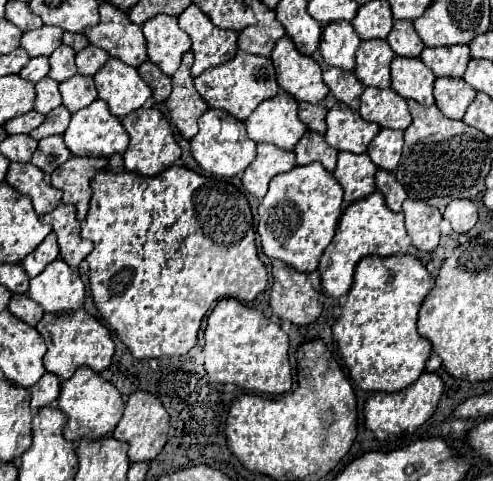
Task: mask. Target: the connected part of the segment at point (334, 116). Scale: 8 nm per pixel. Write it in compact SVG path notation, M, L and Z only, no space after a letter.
M336 102L326 116L326 142L336 150L348 150L354 154L364 154L370 140L380 132L380 126L366 122L356 110L348 108L344 102Z

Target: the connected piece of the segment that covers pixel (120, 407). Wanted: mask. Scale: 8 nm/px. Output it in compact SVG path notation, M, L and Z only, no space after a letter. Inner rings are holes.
M88 366L78 368L72 378L62 382L56 406L68 416L68 424L64 428L66 430L64 436L68 440L80 440L80 438L96 440L96 438L112 434L112 430L116 428L124 412L124 402L118 388Z

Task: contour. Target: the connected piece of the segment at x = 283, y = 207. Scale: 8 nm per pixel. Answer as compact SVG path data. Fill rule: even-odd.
M312 162L274 176L270 180L268 194L258 208L258 234L264 254L268 258L286 262L296 272L316 270L322 252L334 238L338 220L342 216L342 202L342 188L338 180L326 172L322 164Z

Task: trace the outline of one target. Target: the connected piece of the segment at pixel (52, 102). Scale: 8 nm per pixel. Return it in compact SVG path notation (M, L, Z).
M46 76L40 82L36 82L36 106L34 106L34 110L48 114L50 110L54 110L60 104L62 104L62 96L60 96L56 80Z

